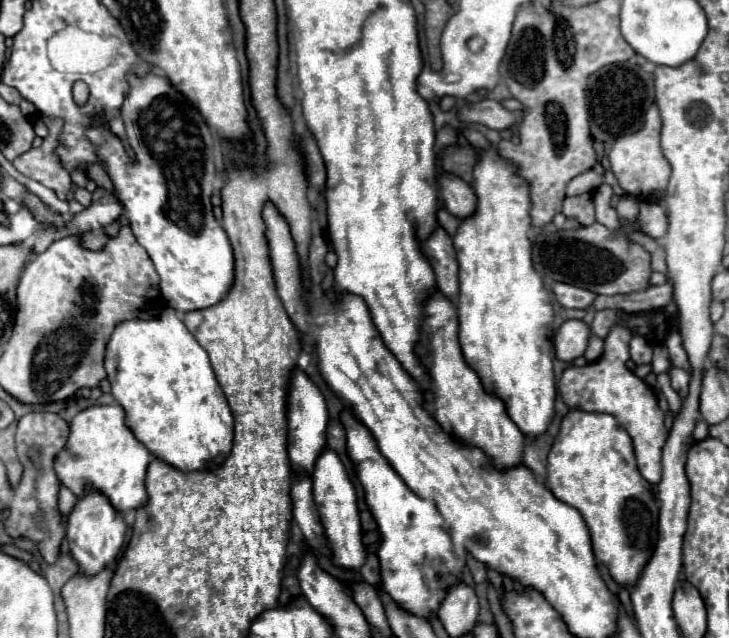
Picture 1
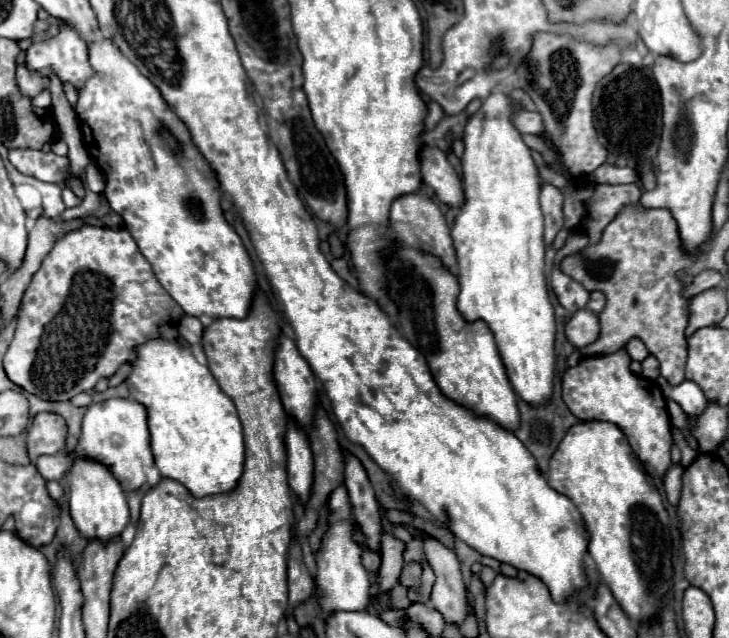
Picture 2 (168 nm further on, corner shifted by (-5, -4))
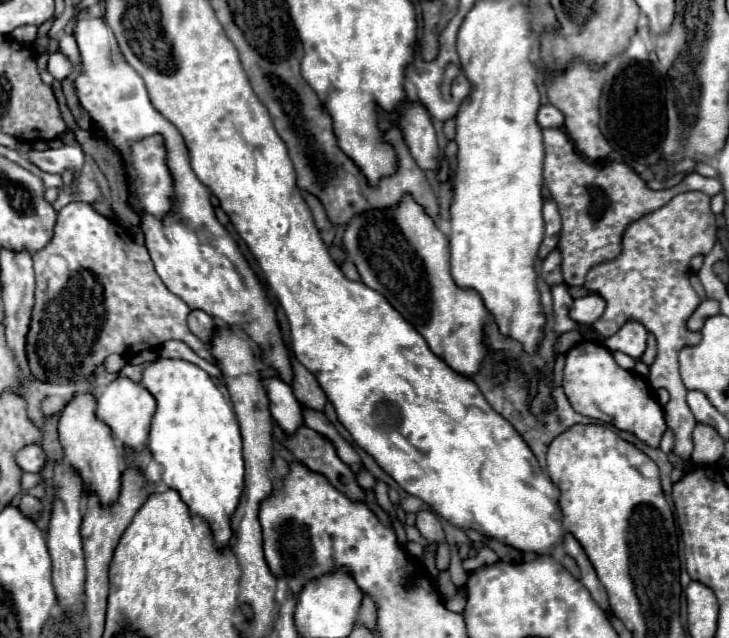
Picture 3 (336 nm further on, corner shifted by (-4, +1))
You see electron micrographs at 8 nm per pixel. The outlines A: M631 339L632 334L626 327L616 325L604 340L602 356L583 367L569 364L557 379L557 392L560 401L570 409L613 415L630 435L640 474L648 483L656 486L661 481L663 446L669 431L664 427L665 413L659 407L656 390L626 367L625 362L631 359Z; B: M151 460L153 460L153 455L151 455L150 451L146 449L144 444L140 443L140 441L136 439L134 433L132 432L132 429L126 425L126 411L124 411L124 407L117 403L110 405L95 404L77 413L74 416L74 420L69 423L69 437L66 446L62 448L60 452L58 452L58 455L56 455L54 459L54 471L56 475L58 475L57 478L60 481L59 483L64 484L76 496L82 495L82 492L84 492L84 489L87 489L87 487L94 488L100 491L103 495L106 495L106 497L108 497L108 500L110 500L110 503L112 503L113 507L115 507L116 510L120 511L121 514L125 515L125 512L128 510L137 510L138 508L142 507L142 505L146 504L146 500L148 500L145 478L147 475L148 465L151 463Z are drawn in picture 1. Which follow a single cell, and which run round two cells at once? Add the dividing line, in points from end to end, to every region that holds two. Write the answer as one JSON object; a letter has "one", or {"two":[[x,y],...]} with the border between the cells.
{"A":"one","B":"one"}

